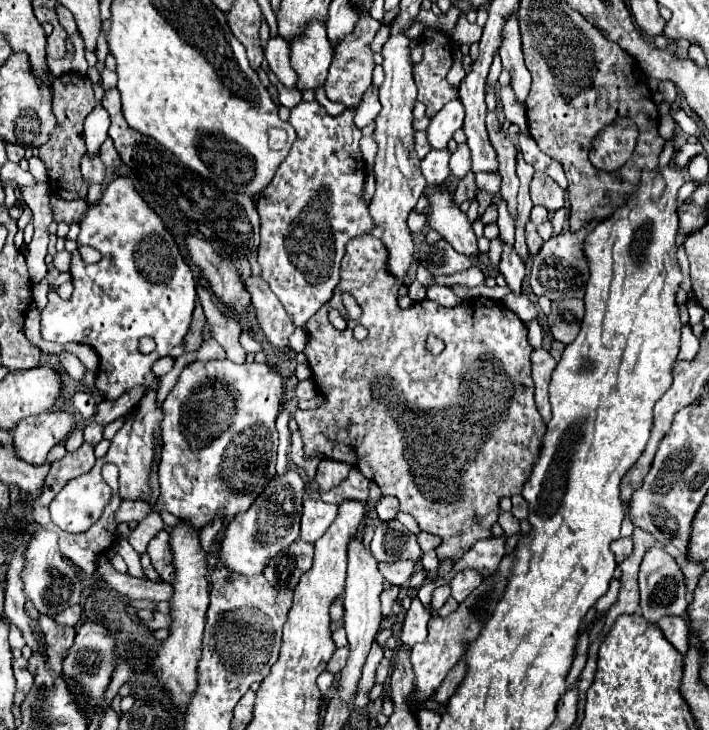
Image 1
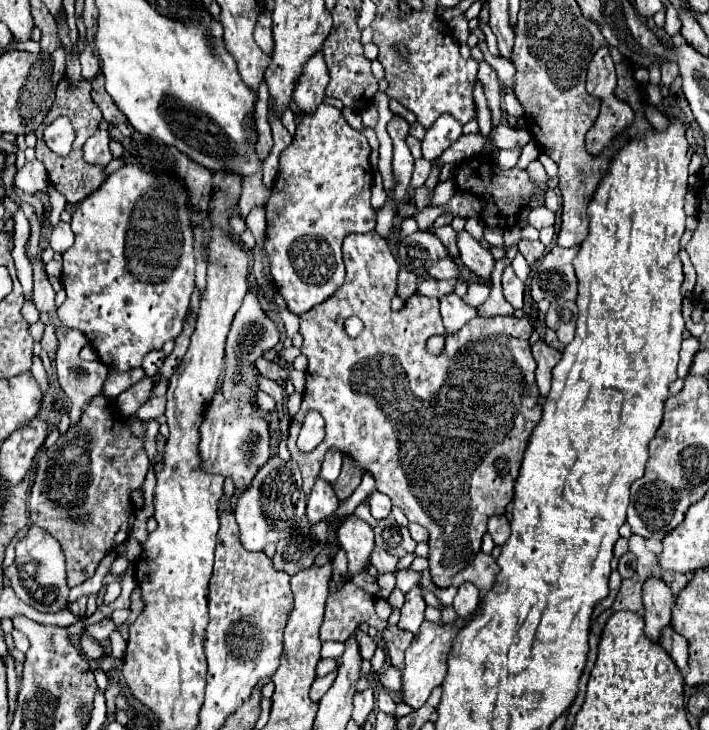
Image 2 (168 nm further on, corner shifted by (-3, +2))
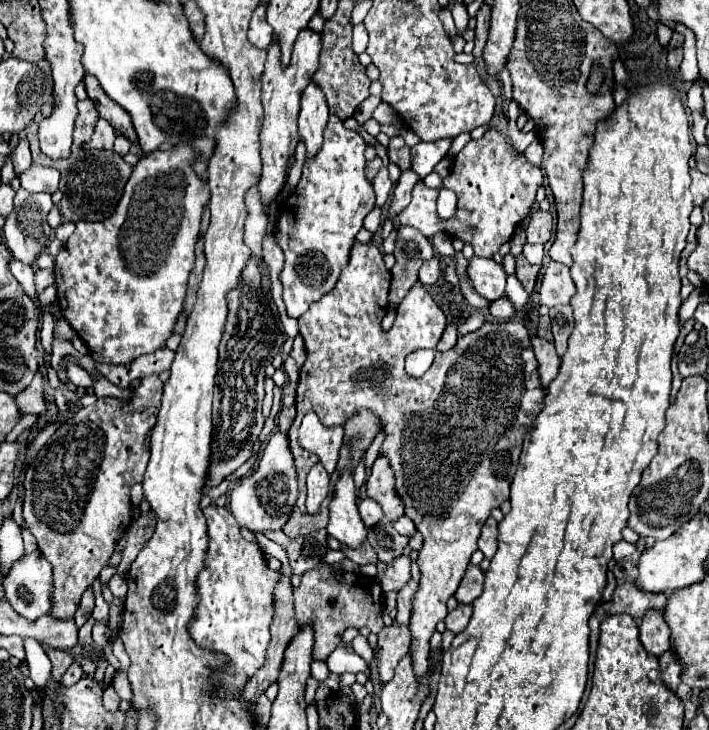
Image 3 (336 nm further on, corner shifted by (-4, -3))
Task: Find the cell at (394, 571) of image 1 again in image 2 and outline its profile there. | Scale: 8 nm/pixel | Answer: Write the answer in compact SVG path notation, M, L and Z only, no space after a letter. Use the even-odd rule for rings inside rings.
M375 546L373 556L371 556L371 564L379 570L379 574L387 574L387 572L395 574L397 572L397 562L399 562L399 558L393 558L383 548Z

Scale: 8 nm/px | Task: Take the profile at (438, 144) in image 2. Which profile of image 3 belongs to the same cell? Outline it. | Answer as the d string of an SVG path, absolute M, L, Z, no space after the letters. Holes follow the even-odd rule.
M434 141L434 143L418 143L410 149L412 155L412 167L414 173L418 173L420 179L424 179L428 173L432 173L434 165L446 157L448 149L450 149L450 141Z

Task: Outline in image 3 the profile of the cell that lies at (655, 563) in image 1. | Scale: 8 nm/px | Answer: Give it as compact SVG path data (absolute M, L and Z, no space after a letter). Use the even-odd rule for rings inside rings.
M662 611L646 613L640 625L640 643L654 657L660 657L670 649L670 629L662 617Z

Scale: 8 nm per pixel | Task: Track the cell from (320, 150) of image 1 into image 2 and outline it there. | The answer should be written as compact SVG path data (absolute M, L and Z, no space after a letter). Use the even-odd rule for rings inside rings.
M321 104L313 112L299 110L295 138L279 156L279 174L273 184L271 198L265 204L265 252L271 262L271 276L289 312L295 316L301 316L313 306L325 302L345 282L345 266L341 256L343 238L347 234L365 234L375 228L375 210L371 206L373 168L369 164L369 154L371 146L367 138L347 124L341 110L327 104Z

